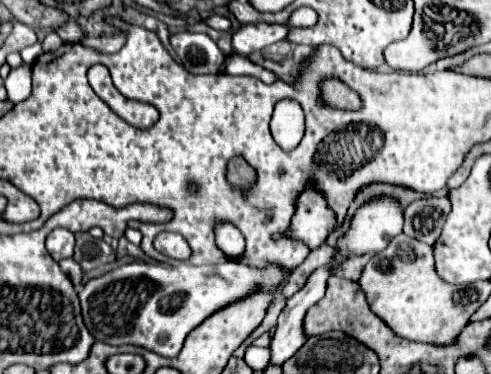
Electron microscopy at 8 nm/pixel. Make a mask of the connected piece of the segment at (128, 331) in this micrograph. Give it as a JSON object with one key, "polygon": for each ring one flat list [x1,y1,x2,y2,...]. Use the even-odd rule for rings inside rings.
{"polygon":[[238,261,222,265,148,265,128,263,120,265,100,277,90,279,78,293,82,317,96,341,110,345,140,345,164,357,180,353,186,335,220,307,250,295,256,289,276,289,288,273,276,265,266,269,252,269]]}

